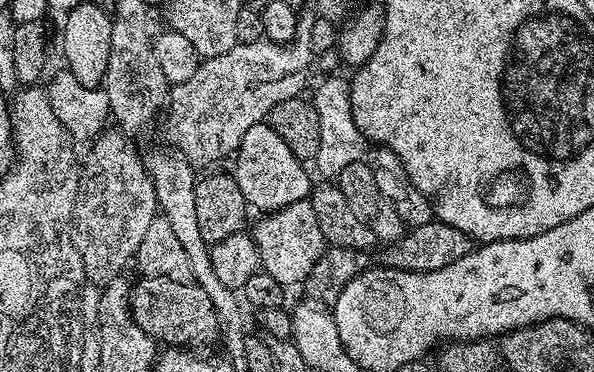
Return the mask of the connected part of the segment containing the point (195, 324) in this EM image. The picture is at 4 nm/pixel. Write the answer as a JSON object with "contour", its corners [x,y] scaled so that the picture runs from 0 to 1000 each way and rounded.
{"contour":[[[236,745],[236,758],[229,755],[221,774],[221,847],[232,876],[254,901],[256,909],[269,922],[288,919],[295,935],[342,935],[335,930],[355,930],[370,917],[372,879],[369,852],[355,801],[345,796],[345,785],[338,772],[330,769],[322,753],[298,753],[286,745],[249,747]]]}

